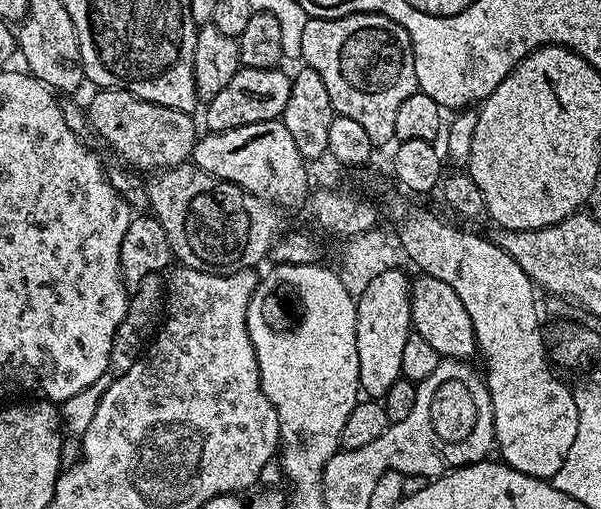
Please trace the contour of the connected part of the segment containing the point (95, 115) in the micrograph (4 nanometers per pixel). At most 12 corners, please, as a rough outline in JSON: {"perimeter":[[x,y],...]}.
{"perimeter":[[95,92],[91,126],[143,170],[192,157],[192,115]]}

